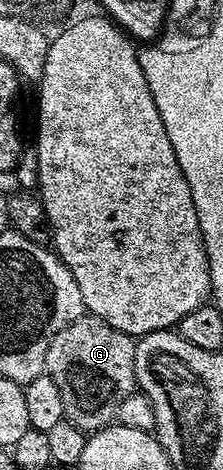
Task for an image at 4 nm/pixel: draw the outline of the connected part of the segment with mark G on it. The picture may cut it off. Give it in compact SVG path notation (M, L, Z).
M84 316L73 320L73 324L61 328L61 332L53 336L47 353L45 373L53 380L53 384L57 384L57 389L61 392L61 401L65 404L66 421L79 426L84 432L101 430L116 421L119 405L137 390L135 343L136 339L132 335L121 332L105 320L94 316Z

